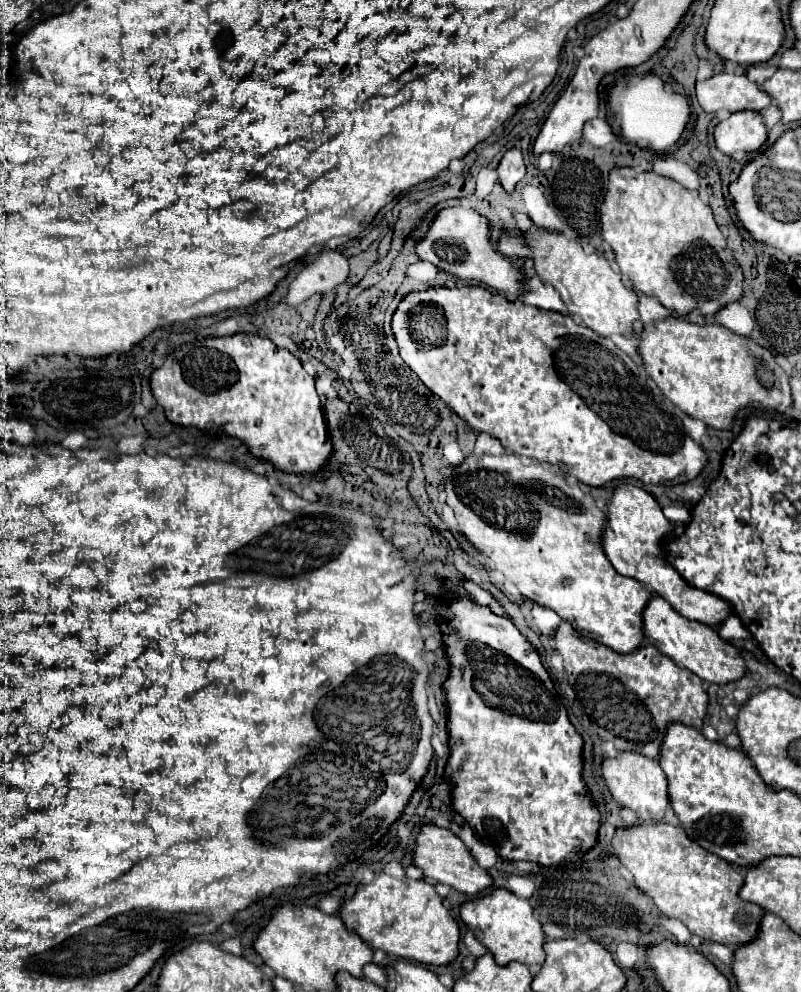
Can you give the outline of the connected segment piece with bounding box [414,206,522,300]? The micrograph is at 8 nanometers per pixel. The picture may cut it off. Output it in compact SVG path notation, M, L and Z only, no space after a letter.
M444 208L436 214L428 232L422 240L416 242L416 254L420 260L428 260L440 270L454 274L460 280L480 280L490 288L496 288L508 296L508 300L516 300L522 292L522 264L512 266L508 258L498 254L488 236L488 220L470 208Z

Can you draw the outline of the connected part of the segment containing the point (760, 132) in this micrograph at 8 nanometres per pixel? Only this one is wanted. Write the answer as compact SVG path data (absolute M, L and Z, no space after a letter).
M752 110L734 112L714 128L716 148L728 156L734 152L754 152L766 142L766 138L768 132L762 124L762 116Z

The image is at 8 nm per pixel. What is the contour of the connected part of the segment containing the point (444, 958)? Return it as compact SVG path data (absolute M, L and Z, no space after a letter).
M378 872L370 884L362 884L352 898L346 898L338 916L370 948L380 948L394 958L424 964L450 964L458 954L458 922L442 904L440 894L426 880L394 878Z

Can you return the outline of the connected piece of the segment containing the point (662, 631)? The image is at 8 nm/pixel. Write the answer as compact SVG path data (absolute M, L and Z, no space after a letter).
M654 594L650 598L648 606L644 608L642 618L644 618L646 642L656 646L662 654L672 658L682 668L692 670L702 680L714 682L714 684L726 684L726 682L734 682L744 676L744 672L746 672L744 660L730 642L722 640L718 636L718 632L714 632L712 626L680 616L676 610L672 610L672 606L662 596Z

